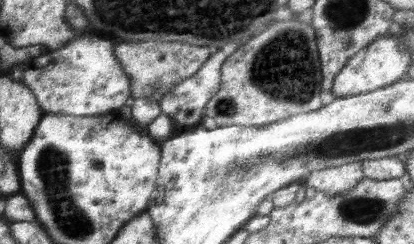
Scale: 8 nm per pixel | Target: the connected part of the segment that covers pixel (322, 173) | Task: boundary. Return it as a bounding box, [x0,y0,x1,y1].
[303,162,363,196]

